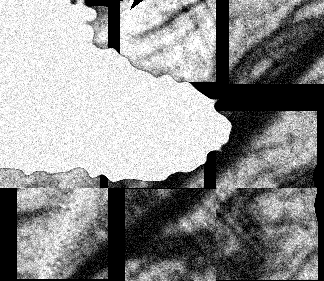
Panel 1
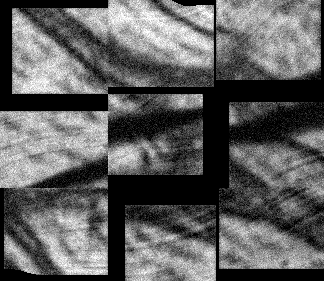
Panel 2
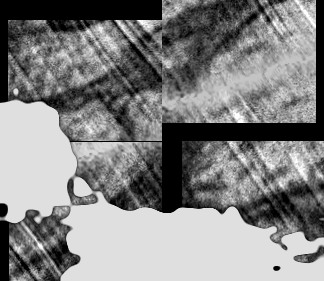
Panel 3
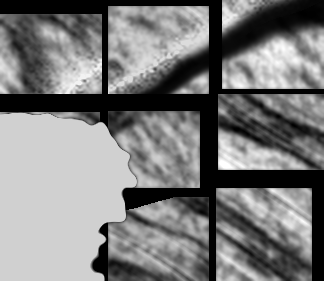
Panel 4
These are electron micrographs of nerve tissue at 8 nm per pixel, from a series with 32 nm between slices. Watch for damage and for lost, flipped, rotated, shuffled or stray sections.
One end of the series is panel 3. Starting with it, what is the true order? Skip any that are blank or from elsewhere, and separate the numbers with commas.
3, 2, 1, 4

